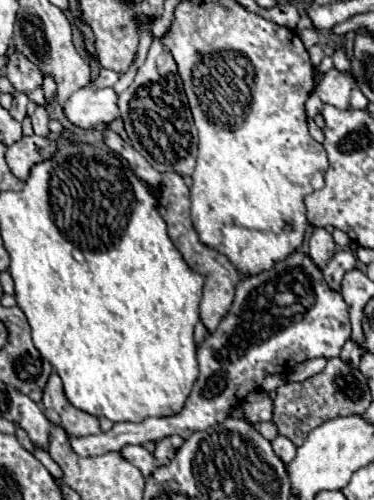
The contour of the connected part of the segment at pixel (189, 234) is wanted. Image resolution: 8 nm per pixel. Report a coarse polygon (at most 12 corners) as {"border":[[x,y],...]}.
{"border":[[163,174],[159,214],[187,266],[205,276],[201,322],[213,332],[227,314],[237,270],[199,242],[189,188]]}

